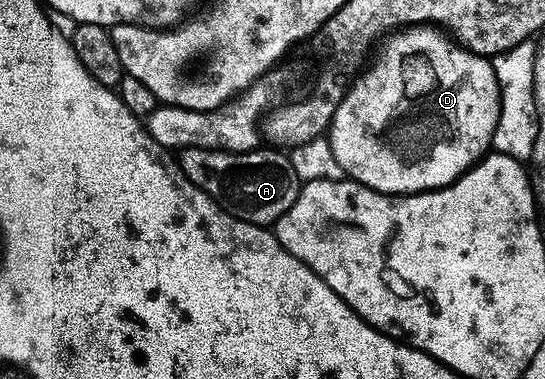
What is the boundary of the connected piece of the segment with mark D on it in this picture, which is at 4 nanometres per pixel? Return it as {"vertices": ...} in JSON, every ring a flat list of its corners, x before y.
{"vertices":[[414,26,395,36,398,37,385,48,384,53,380,56,380,61,372,69,369,70,368,68,361,71,355,81,357,84,354,85,355,83,353,83,347,89,332,118,331,127,326,132,326,138,330,142,334,156,338,158,338,164,342,166,347,179,356,180,360,184,365,184,367,188,384,192,388,196,406,196,413,192,430,192,444,188,447,184,453,184,462,173,467,172,475,161,481,159,493,147,492,134,499,119,500,92,489,57,479,56,469,52,467,48,461,48,455,40,444,35,441,31]]}

